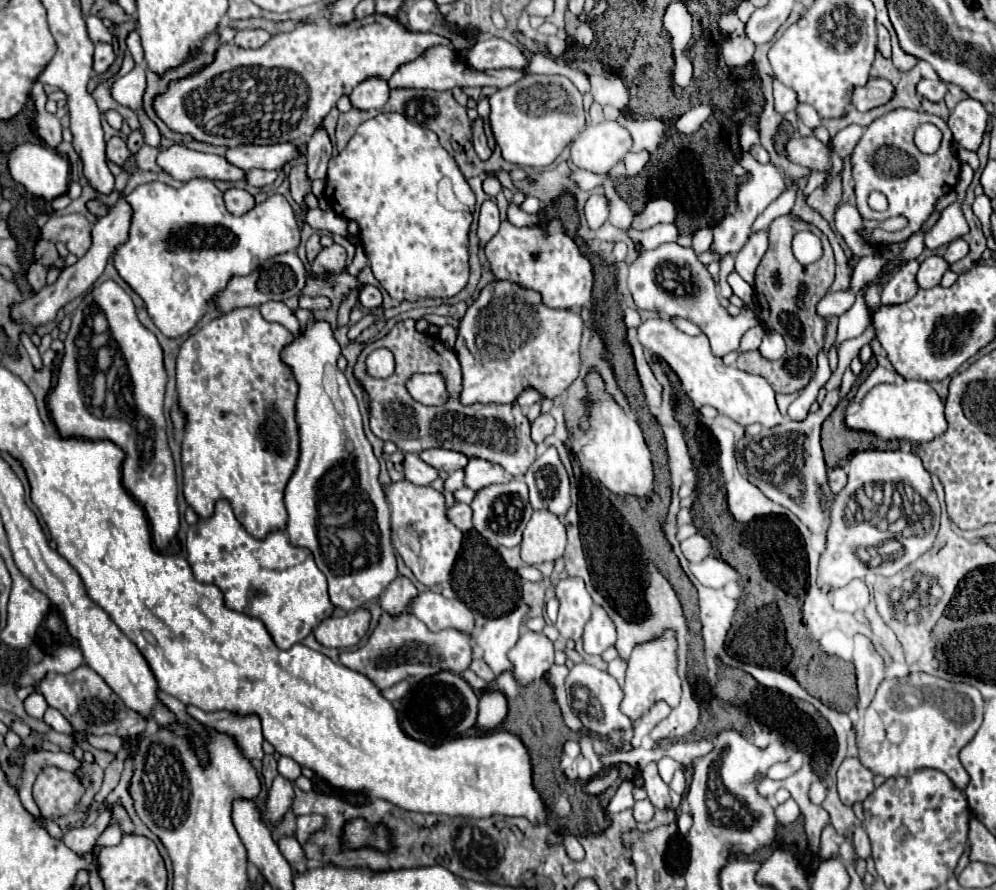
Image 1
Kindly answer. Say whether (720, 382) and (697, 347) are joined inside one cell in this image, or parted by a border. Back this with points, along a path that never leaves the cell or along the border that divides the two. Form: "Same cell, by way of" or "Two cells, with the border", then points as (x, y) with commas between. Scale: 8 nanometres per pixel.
Same cell, by way of (708, 365)

